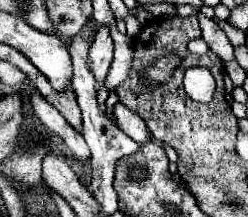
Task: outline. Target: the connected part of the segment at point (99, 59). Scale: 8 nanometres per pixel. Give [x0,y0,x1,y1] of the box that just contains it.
[89,24,114,88]

